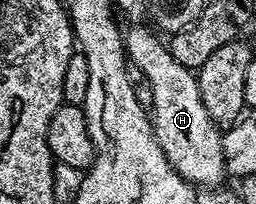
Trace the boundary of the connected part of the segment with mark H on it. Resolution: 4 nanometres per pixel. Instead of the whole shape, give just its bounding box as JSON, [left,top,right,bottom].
[124,24,226,188]

